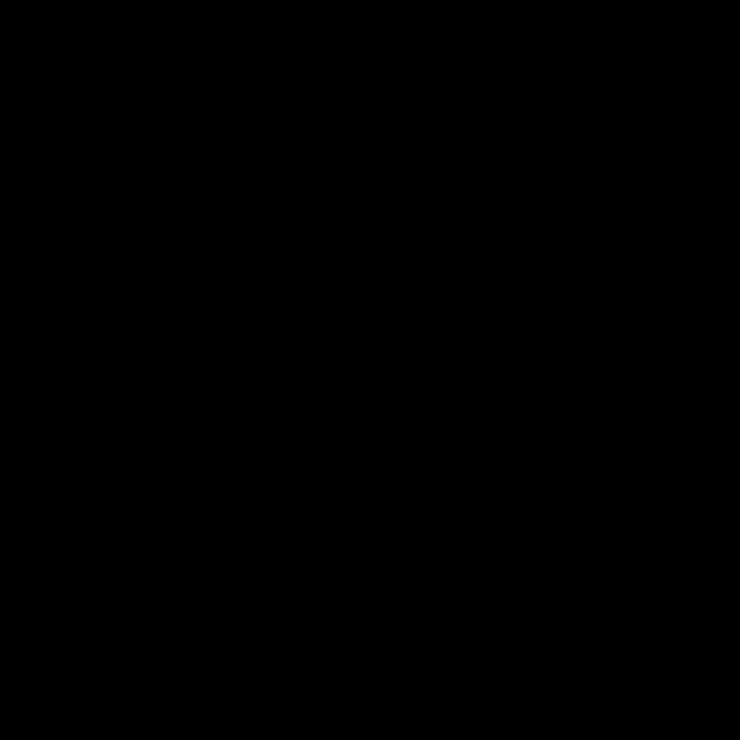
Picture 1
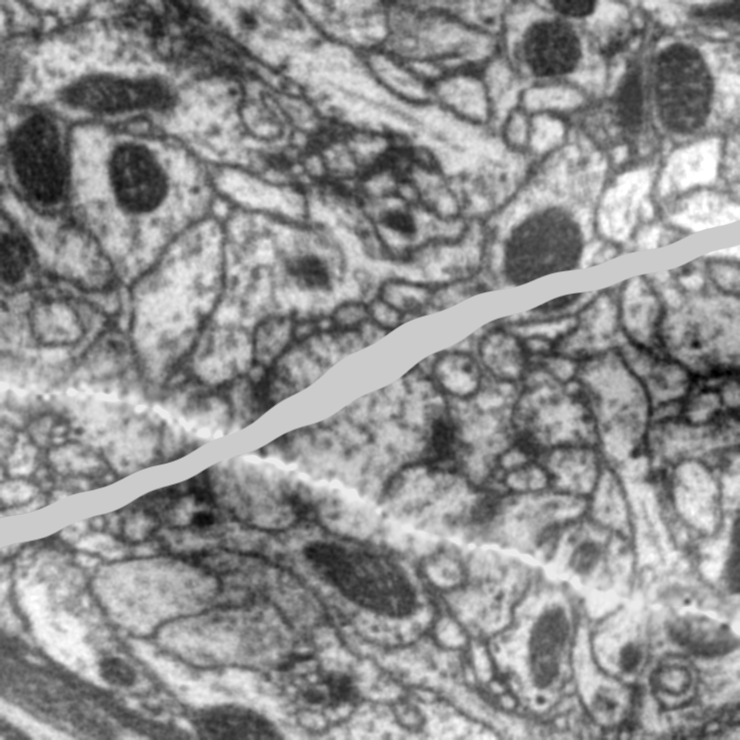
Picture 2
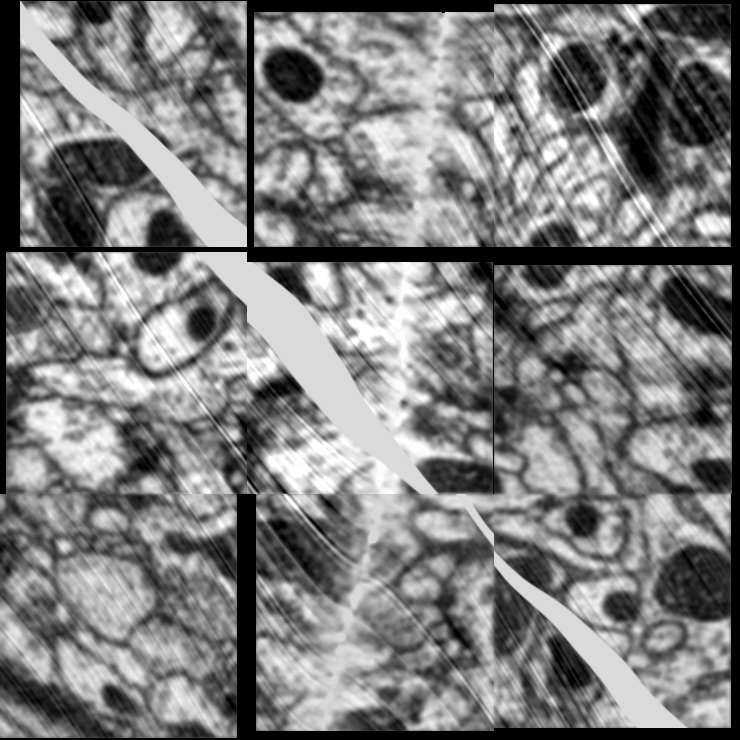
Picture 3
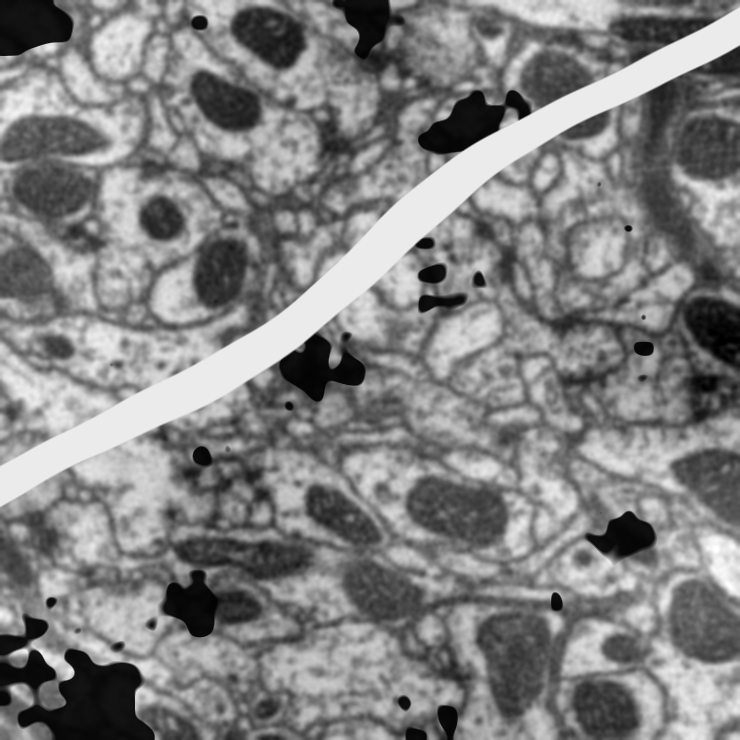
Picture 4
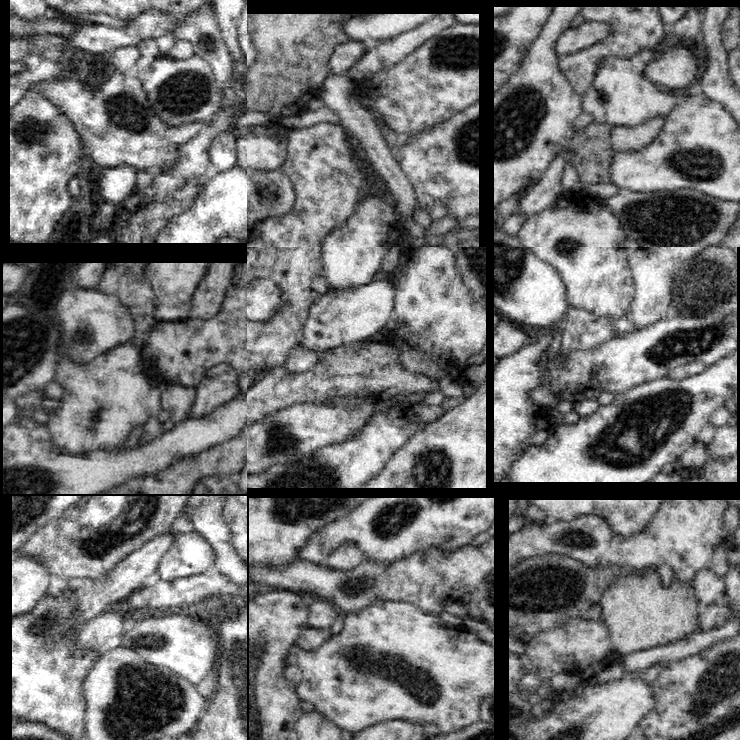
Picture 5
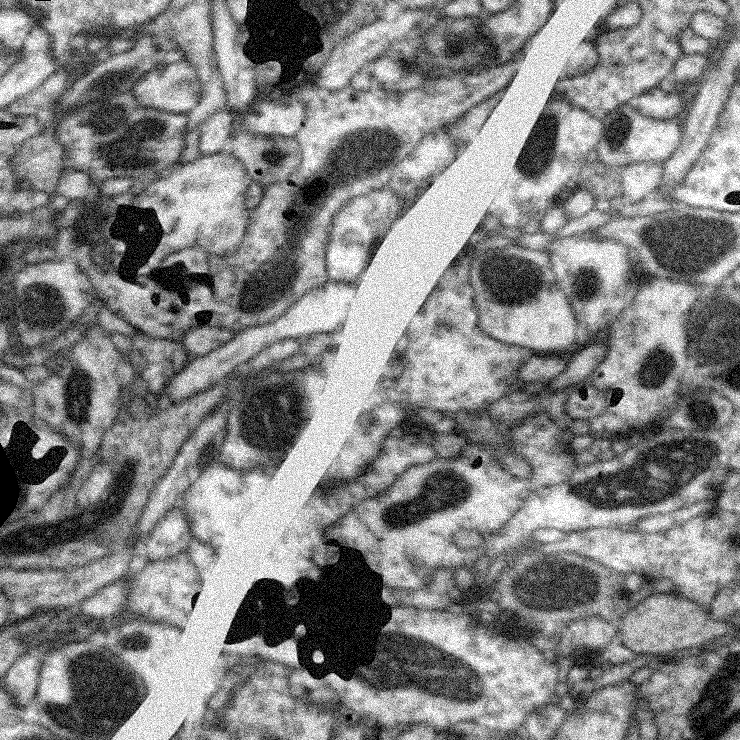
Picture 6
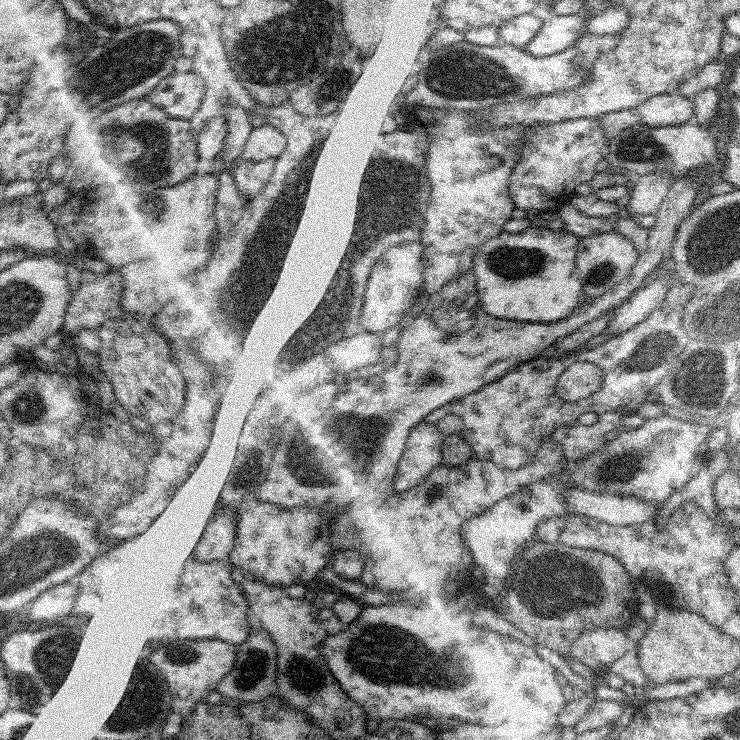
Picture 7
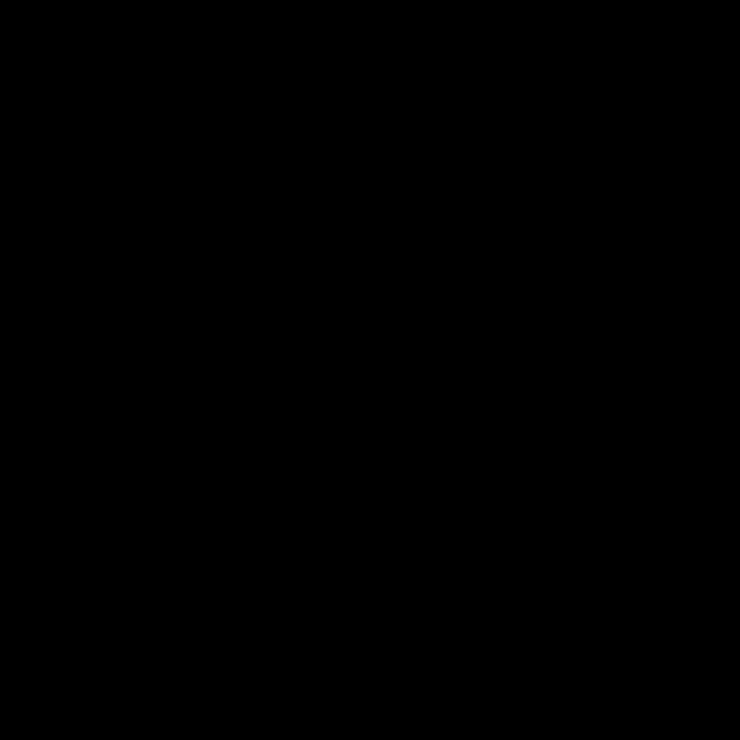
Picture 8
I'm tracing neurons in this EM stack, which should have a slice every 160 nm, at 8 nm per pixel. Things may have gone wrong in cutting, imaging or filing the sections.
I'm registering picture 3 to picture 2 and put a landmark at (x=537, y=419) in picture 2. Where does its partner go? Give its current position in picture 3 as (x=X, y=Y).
(x=526, y=404)

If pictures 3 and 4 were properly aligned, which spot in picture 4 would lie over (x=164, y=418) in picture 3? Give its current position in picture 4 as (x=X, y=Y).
(x=195, y=420)

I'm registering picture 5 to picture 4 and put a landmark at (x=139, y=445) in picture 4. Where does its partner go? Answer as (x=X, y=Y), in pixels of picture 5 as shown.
(x=606, y=417)

